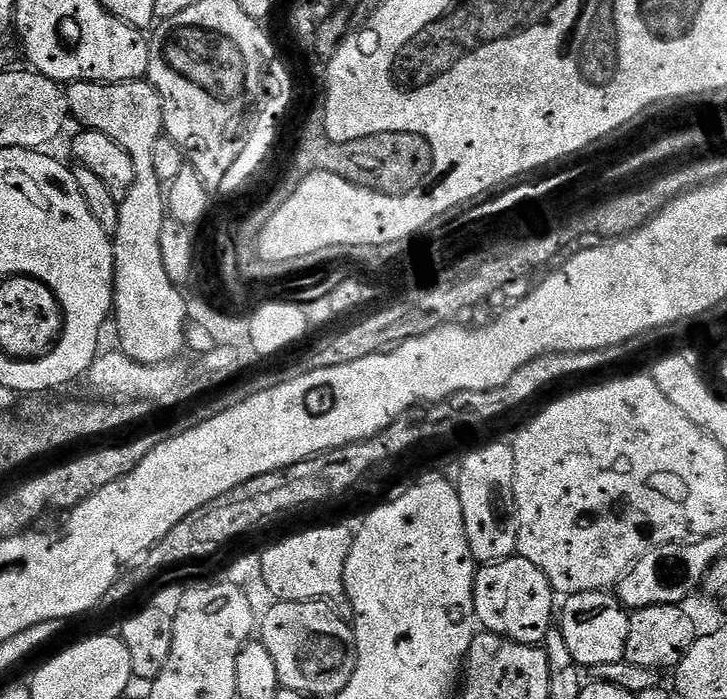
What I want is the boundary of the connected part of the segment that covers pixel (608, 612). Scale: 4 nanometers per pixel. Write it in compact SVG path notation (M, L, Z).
M611 591L583 592L567 597L558 612L558 626L574 662L581 669L591 670L624 659L626 638L630 634L629 609Z

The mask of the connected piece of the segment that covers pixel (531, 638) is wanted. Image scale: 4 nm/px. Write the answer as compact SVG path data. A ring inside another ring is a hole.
M519 554L497 564L485 564L476 573L474 610L479 627L519 644L543 645L546 634L554 627L554 613L558 608L555 599L546 574Z

